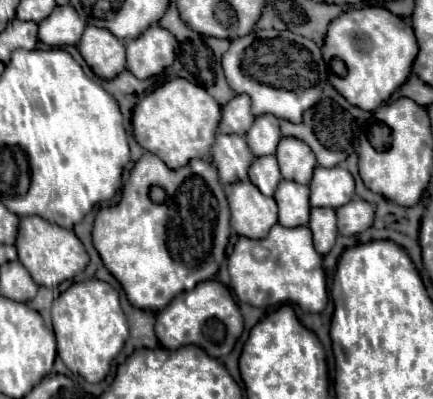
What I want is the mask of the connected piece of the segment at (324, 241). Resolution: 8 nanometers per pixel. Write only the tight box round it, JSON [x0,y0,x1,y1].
[310,208,338,256]

